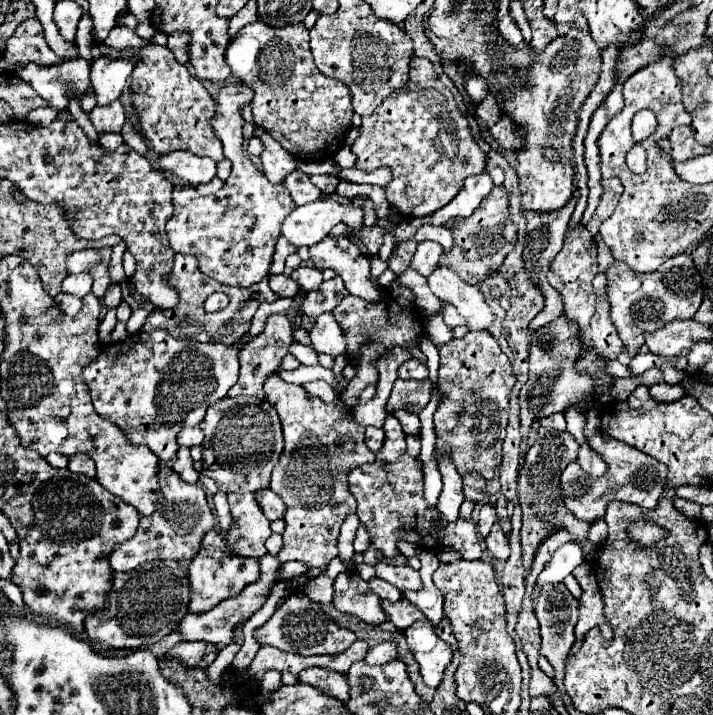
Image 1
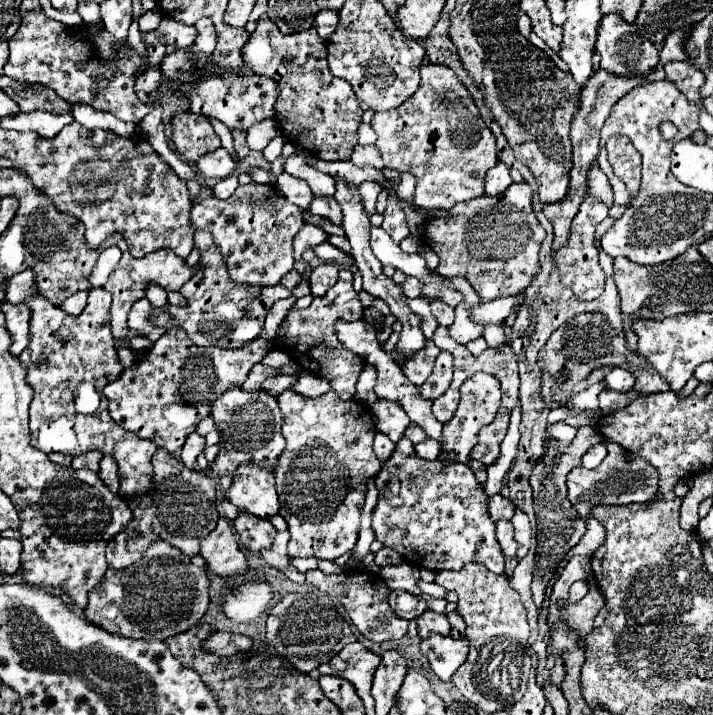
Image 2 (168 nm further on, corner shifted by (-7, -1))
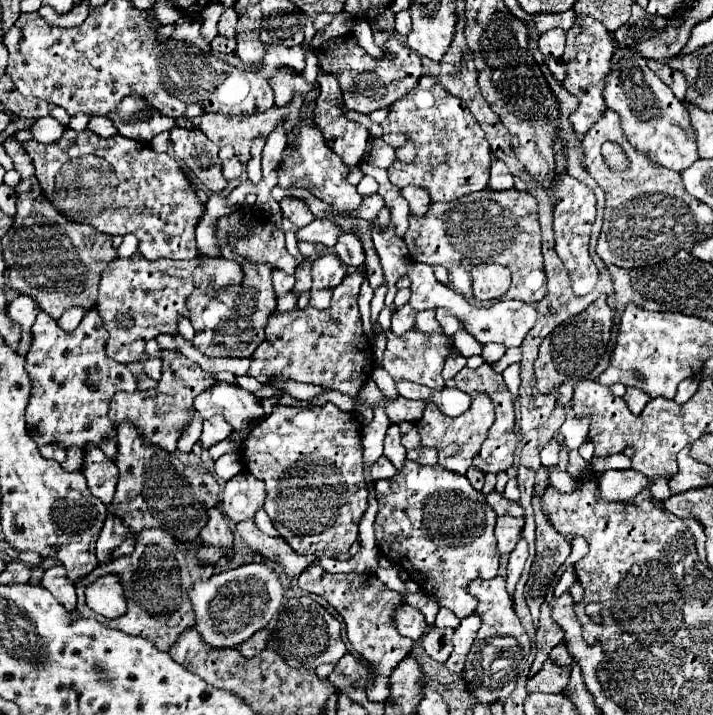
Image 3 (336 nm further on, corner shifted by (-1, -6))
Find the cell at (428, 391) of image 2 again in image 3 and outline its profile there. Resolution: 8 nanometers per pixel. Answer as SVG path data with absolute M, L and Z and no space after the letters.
M461 354L449 356L443 366L443 378L453 378L459 372L459 368L463 368L463 366L465 366L465 358Z

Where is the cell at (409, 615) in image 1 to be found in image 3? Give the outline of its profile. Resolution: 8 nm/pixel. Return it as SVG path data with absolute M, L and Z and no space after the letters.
M431 628L425 636L423 636L423 650L437 662L447 660L447 656L451 654L451 636L453 630L451 628Z

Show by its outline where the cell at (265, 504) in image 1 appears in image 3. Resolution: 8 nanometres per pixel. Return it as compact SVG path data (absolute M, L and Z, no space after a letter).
M247 468L227 480L223 490L223 512L233 522L253 520L255 512L265 504L263 480L255 478Z

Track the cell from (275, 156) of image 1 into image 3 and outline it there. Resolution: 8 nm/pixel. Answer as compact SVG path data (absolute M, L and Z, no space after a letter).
M283 198L281 200L281 212L299 228L303 228L303 226L307 226L309 222L315 220L309 206L299 198Z

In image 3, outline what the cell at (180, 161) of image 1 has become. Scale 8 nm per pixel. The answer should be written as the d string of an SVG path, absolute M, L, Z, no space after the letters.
M225 146L225 148L219 152L219 158L221 158L221 170L223 170L223 178L225 178L225 180L235 180L235 178L241 176L243 166L241 166L241 162L237 160L233 148L227 148L227 146Z

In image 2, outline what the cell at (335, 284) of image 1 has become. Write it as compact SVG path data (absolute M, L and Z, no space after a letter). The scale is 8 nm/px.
M349 269L339 271L339 281L329 289L325 297L315 297L307 309L293 309L285 319L285 343L281 347L301 365L301 369L319 375L331 383L341 399L355 397L355 383L365 367L365 359L345 349L335 331L337 321L359 321L363 317L363 305L353 289L353 273Z

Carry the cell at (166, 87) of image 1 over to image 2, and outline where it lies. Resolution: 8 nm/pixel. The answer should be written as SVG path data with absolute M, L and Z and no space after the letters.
M189 111L173 119L173 143L181 159L191 165L195 165L201 155L221 147L211 123L203 115L193 115Z

